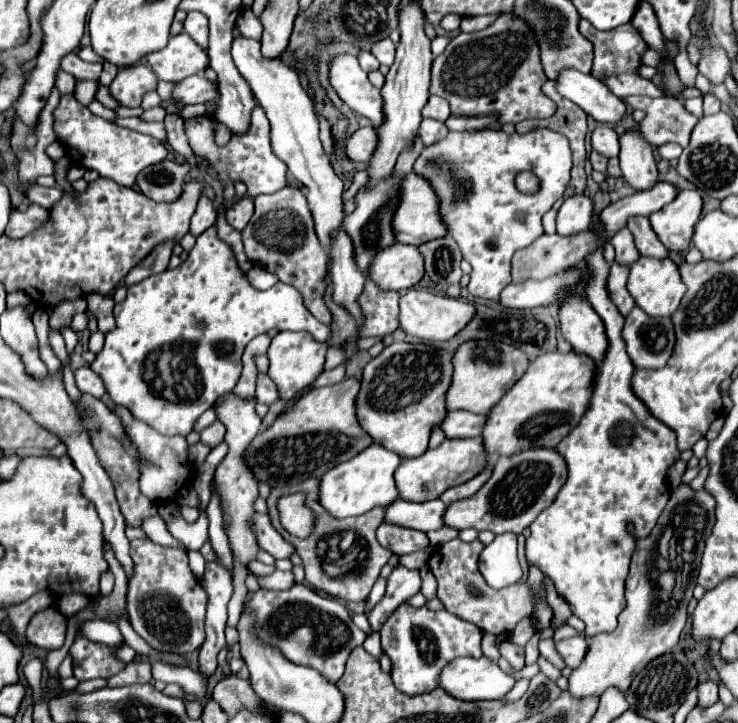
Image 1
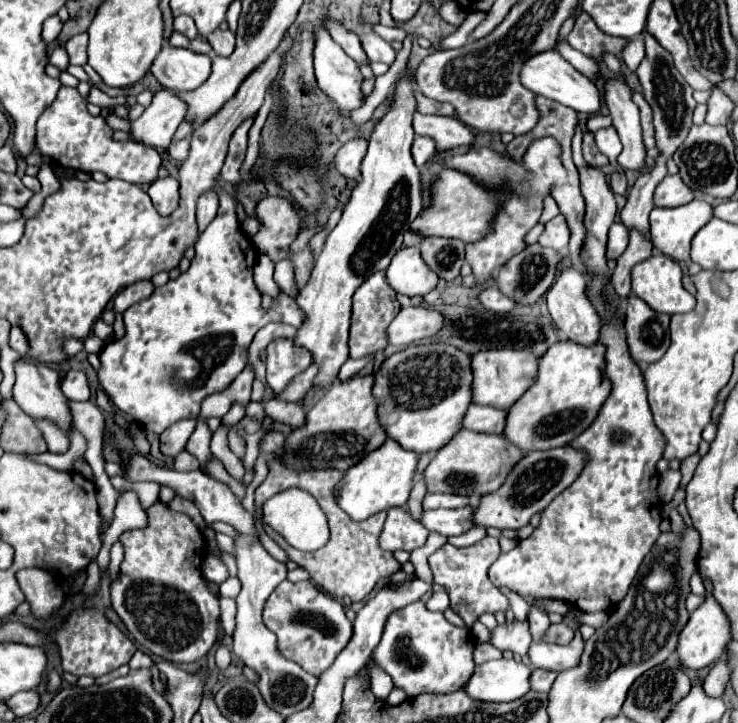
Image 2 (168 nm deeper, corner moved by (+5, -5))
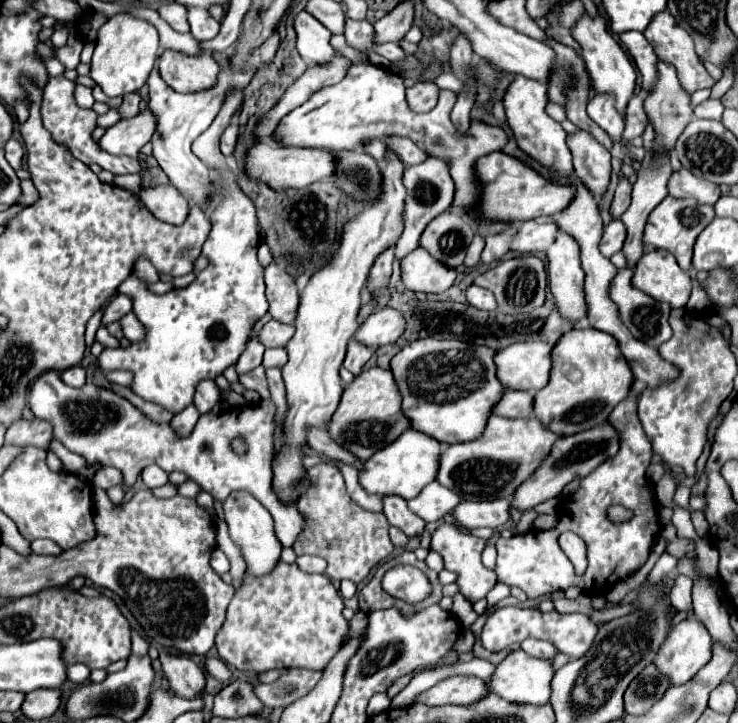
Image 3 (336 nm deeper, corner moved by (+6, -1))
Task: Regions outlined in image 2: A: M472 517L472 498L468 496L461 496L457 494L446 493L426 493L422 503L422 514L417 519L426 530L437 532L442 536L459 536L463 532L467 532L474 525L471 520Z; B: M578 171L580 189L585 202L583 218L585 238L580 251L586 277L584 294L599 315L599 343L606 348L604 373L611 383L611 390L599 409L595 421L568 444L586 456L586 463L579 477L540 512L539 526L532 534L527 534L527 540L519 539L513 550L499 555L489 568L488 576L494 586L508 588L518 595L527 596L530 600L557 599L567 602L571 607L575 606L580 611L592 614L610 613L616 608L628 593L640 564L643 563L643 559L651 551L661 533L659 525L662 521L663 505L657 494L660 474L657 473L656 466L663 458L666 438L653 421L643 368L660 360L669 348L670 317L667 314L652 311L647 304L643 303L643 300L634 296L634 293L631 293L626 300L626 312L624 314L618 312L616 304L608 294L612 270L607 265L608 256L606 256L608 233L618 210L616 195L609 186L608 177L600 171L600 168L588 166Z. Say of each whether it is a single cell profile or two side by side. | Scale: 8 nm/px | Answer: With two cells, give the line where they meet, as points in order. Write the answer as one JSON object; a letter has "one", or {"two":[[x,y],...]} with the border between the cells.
{"A":{"two":[[471,504],[456,508],[422,509]]},"B":{"two":[[623,314],[625,343],[628,352],[630,357],[642,368]]}}

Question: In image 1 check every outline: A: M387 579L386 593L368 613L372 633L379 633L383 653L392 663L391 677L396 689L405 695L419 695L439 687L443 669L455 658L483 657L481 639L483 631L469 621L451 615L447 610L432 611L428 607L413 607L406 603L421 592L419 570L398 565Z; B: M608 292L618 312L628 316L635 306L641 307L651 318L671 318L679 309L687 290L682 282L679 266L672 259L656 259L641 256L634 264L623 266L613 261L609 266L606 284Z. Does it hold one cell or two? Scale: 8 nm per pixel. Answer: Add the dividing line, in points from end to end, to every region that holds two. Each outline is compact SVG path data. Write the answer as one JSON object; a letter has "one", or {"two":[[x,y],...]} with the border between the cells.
{"A":{"two":[[405,603],[403,602],[387,618],[379,632]]},"B":{"two":[[630,265],[626,287],[635,305]]}}

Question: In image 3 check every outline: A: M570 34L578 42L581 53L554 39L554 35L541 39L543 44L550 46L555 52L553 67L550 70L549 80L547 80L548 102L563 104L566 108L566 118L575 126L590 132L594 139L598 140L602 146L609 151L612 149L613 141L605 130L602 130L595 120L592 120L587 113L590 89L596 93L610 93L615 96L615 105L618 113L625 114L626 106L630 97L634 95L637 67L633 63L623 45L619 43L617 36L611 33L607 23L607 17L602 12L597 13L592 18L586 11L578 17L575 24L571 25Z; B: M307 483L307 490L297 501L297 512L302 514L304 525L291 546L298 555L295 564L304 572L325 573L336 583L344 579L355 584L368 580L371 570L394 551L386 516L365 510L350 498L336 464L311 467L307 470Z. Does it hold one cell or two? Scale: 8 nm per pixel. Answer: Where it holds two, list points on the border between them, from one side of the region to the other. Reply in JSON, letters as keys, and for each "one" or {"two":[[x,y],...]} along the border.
{"A":{"two":[[581,54],[587,71],[593,87]]},"B":{"two":[[298,555],[319,555],[326,562],[325,572]]}}

